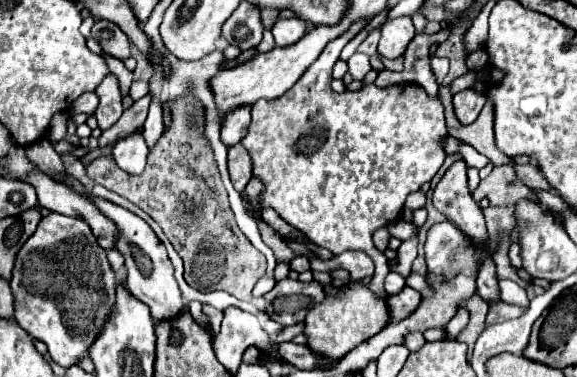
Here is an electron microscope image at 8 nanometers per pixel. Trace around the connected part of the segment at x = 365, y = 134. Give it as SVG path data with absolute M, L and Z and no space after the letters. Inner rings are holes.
M367 18L367 22L353 22L347 34L331 40L287 94L277 100L259 100L251 110L253 120L249 134L241 144L253 158L253 176L265 184L261 206L271 206L287 224L301 230L313 244L327 248L333 256L347 250L363 250L375 262L375 274L369 286L385 298L383 280L389 274L387 258L373 246L371 236L377 228L395 222L403 212L405 198L437 174L447 156L441 142L449 132L441 100L429 96L419 84L401 82L385 88L369 84L357 92L345 90L343 94L331 90L331 70L343 46L369 22L371 18Z

